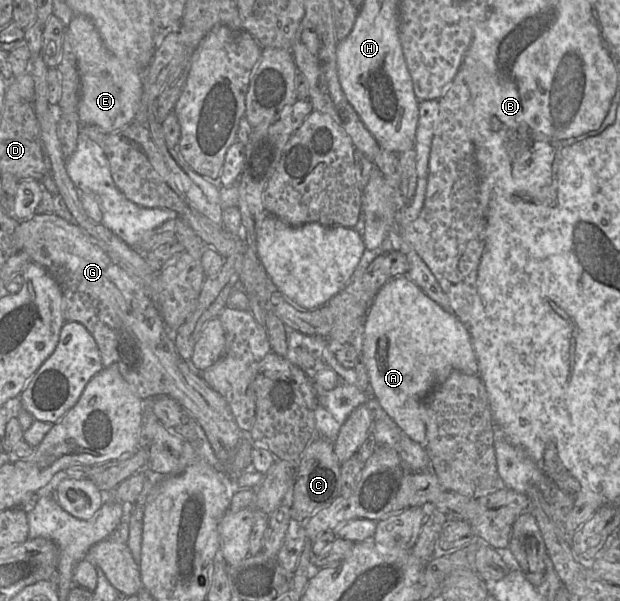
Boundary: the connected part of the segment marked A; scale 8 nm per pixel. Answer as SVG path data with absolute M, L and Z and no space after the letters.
M406 275L390 278L376 293L363 323L360 361L366 367L372 395L395 424L413 441L423 444L426 424L421 415L423 400L455 370L478 375L478 363L465 325L431 300Z

